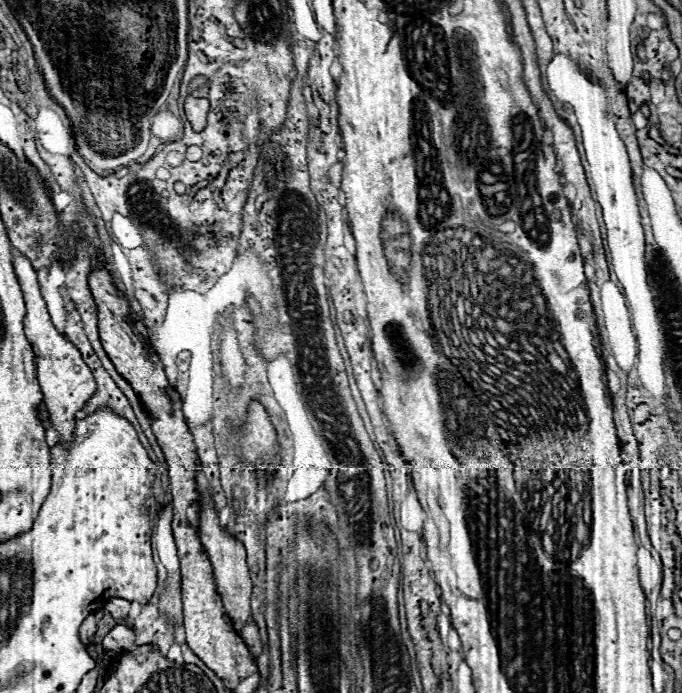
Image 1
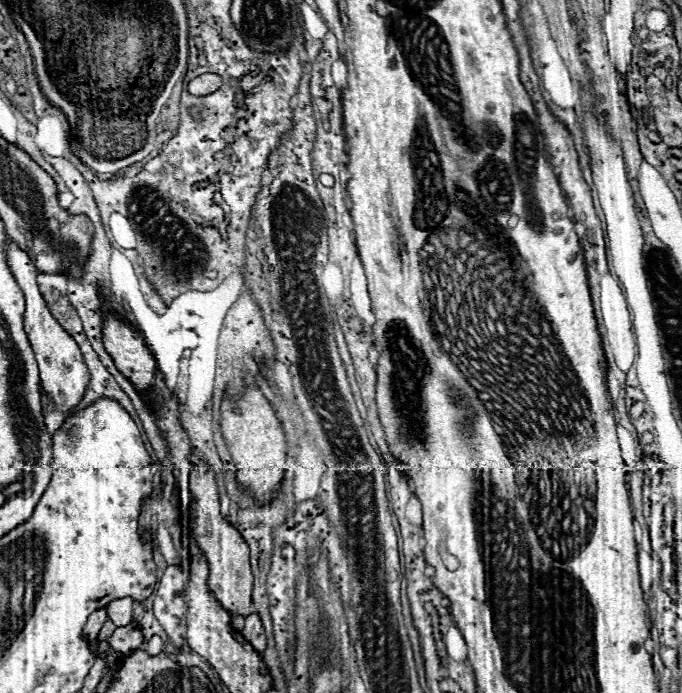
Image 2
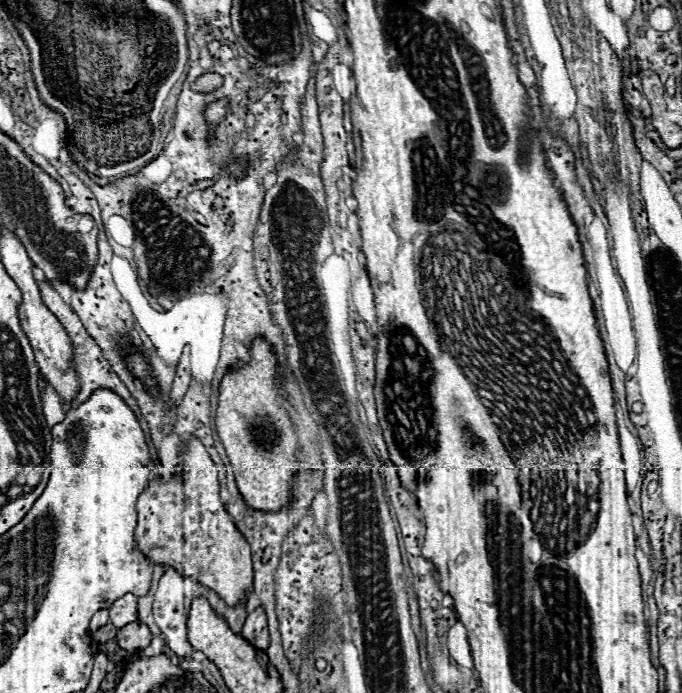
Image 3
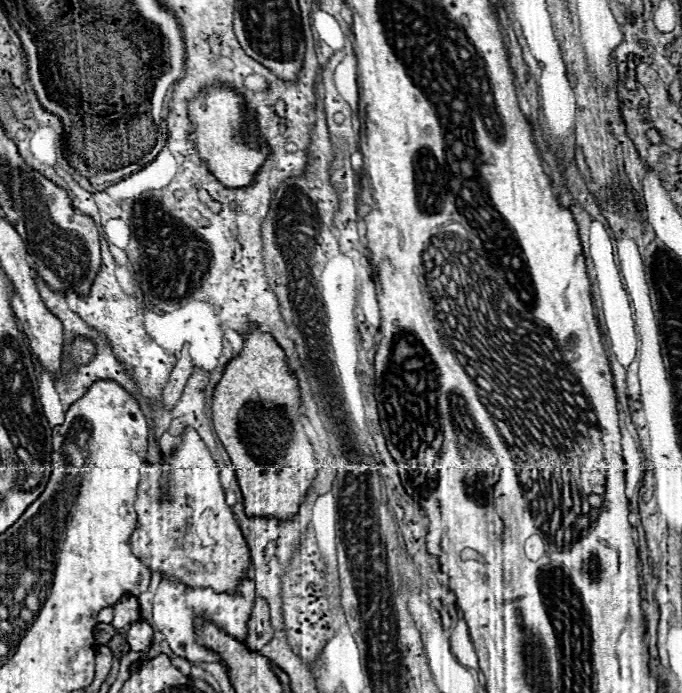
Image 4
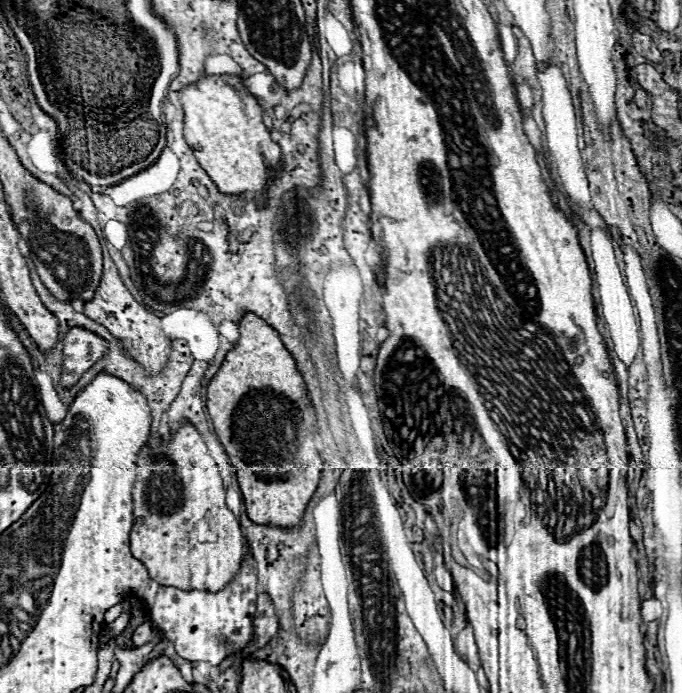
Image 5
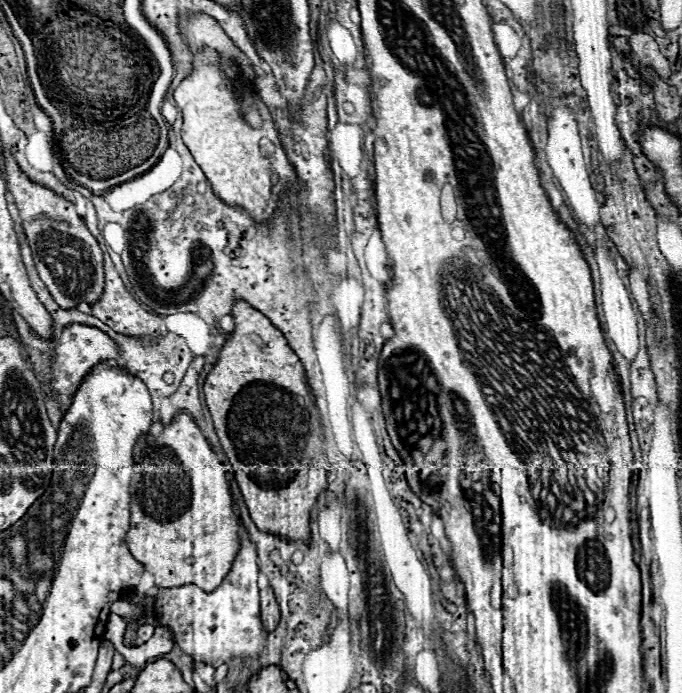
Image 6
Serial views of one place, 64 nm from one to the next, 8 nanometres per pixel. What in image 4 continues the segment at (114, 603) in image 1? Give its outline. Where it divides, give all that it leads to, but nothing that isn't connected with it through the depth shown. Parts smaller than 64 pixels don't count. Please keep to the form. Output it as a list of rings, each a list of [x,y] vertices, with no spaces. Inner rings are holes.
[[[124,594],[114,606],[114,628],[126,628],[128,624],[136,622],[140,618],[140,610],[138,610],[138,598],[132,594]]]

